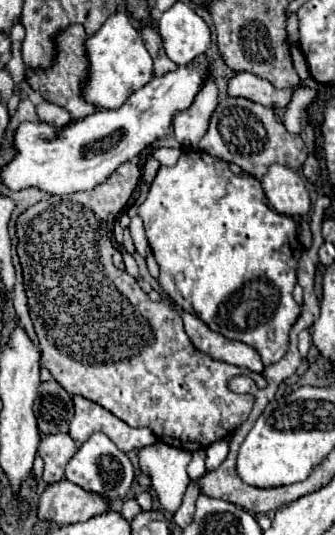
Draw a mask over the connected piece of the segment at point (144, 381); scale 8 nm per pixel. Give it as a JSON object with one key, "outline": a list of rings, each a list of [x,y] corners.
{"outline":[[[126,161],[96,189],[70,195],[46,195],[18,215],[16,253],[22,265],[30,319],[40,341],[40,363],[70,395],[82,395],[102,405],[130,427],[148,427],[160,441],[172,447],[198,451],[234,433],[252,411],[256,397],[232,393],[226,381],[234,375],[248,375],[256,381],[258,389],[264,389],[266,379],[260,373],[228,365],[196,349],[184,331],[180,313],[164,301],[150,301],[134,277],[112,265],[112,227],[116,215],[132,197],[138,179],[140,169],[132,161]]]}

